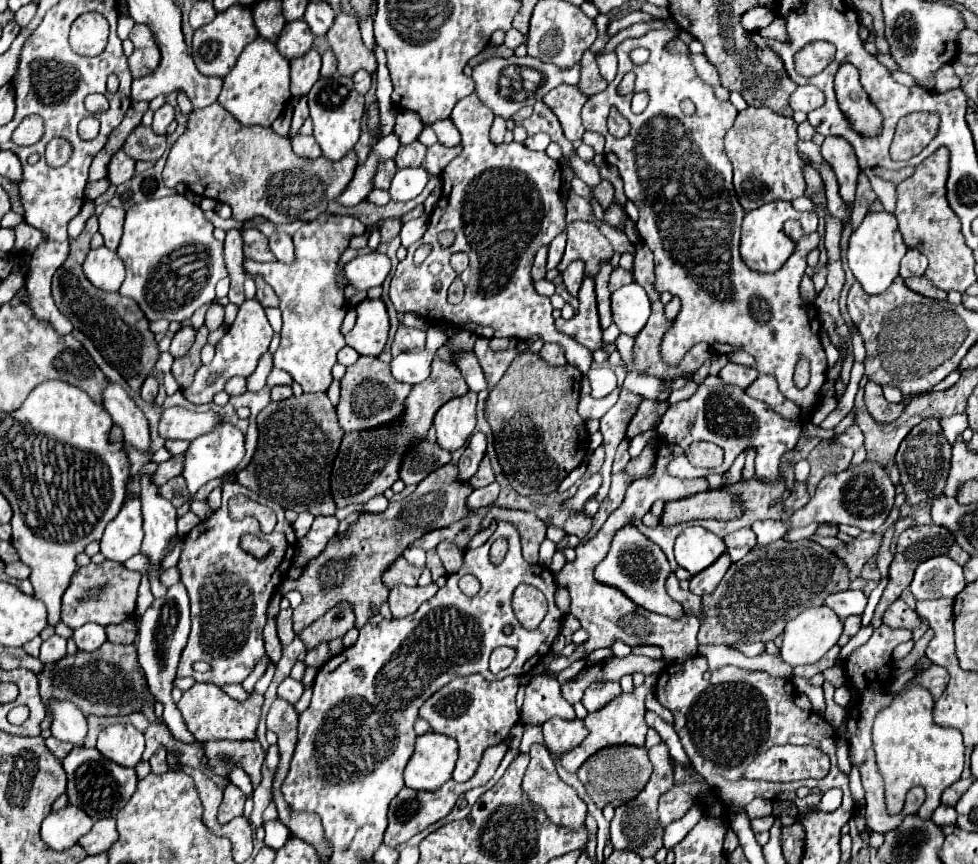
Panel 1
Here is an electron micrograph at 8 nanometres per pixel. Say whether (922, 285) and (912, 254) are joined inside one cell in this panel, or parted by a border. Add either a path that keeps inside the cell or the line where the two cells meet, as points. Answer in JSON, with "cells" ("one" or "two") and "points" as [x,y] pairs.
{"cells":"two","points":[[904,279],[909,277],[925,276]]}

